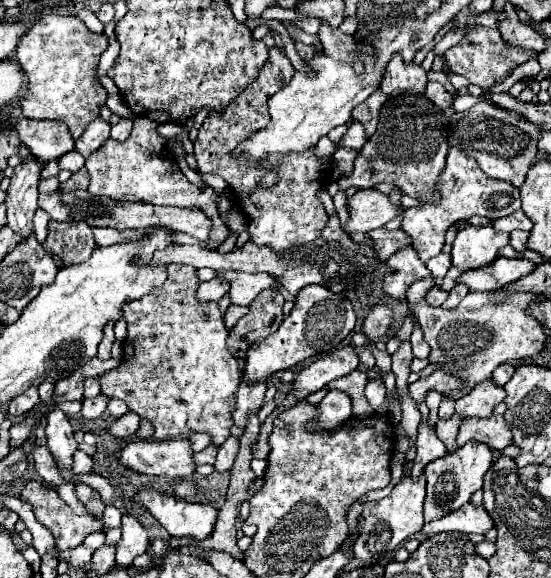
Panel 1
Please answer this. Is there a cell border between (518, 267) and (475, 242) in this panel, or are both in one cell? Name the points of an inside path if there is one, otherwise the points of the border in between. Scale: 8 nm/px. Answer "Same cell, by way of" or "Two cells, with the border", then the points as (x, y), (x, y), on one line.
Two cells, with the border (457, 283), (457, 279), (465, 271), (488, 267), (488, 264), (495, 263), (499, 255)

